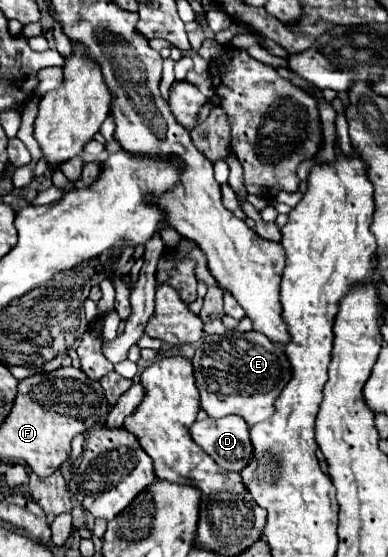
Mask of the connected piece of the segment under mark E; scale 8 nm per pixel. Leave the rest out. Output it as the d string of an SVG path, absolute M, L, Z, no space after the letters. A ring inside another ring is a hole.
M232 332L230 336L204 336L196 348L192 358L196 388L200 392L200 404L208 412L210 418L222 418L228 414L236 414L244 418L250 426L268 420L274 414L274 400L280 396L284 386L288 384L288 376L292 378L292 366L278 344L266 340L266 336L258 332Z

